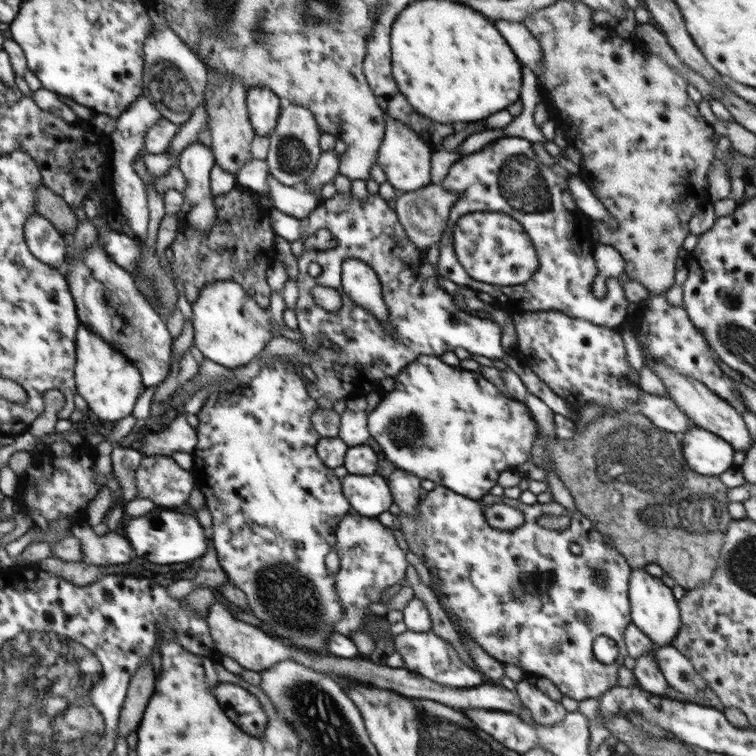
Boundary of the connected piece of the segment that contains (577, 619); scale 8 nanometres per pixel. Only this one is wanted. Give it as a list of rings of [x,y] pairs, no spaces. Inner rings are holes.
[[[435,486],[433,490],[428,491],[425,498],[420,499],[417,506],[417,515],[400,514],[397,520],[397,525],[404,533],[405,540],[409,550],[418,554],[418,556],[424,556],[424,565],[428,569],[437,581],[437,594],[439,594],[439,603],[441,607],[449,614],[457,616],[459,620],[459,626],[461,630],[465,632],[478,646],[481,646],[492,658],[499,660],[501,663],[514,664],[521,668],[526,676],[537,676],[547,678],[551,680],[557,687],[563,696],[568,696],[574,700],[584,700],[585,698],[600,697],[606,691],[609,691],[612,687],[619,686],[618,684],[618,669],[624,664],[624,658],[626,658],[628,651],[623,639],[624,629],[627,624],[631,623],[631,608],[629,605],[629,576],[632,568],[627,564],[625,556],[620,553],[617,548],[610,549],[605,543],[605,535],[602,534],[593,522],[587,516],[584,516],[580,511],[576,511],[571,514],[571,523],[566,528],[561,530],[550,530],[549,528],[542,528],[537,520],[544,515],[562,516],[567,514],[567,508],[564,508],[561,504],[552,500],[551,503],[536,503],[536,504],[524,504],[520,499],[508,498],[505,495],[495,496],[491,493],[485,494],[481,499],[474,500],[470,497],[459,495],[457,492],[451,491],[449,488],[443,486]],[[491,504],[507,504],[512,508],[517,508],[524,515],[524,524],[515,528],[514,530],[502,530],[490,526],[490,523],[486,520],[484,509]],[[600,567],[607,568],[605,574],[607,574],[607,583],[602,586],[595,581],[595,571]],[[513,588],[521,590],[523,597],[518,600],[513,597]],[[598,636],[608,636],[616,642],[619,648],[619,655],[611,664],[605,664],[595,658],[592,651],[592,644]]]

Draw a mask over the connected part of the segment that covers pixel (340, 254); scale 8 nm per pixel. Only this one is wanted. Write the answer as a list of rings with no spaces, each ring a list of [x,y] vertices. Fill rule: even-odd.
[[[342,192],[340,196],[335,194],[318,204],[307,218],[294,218],[276,208],[269,211],[273,232],[288,242],[304,242],[320,228],[330,230],[330,234],[336,238],[336,246],[333,248],[315,249],[310,251],[311,254],[304,252],[297,260],[299,294],[294,312],[303,341],[296,343],[311,355],[308,367],[316,374],[316,380],[306,386],[314,400],[318,400],[320,396],[334,401],[366,397],[370,392],[381,393],[381,378],[395,377],[420,355],[442,357],[445,352],[454,353],[456,348],[462,347],[472,356],[484,356],[493,361],[502,360],[504,350],[501,346],[502,330],[499,324],[492,319],[472,316],[456,306],[453,297],[438,285],[436,277],[440,276],[436,265],[430,265],[426,260],[426,250],[420,250],[411,242],[397,212],[380,195],[369,194],[366,201],[362,201],[351,192]],[[348,259],[365,262],[377,274],[390,317],[390,327],[398,333],[397,338],[386,334],[376,316],[366,308],[358,306],[344,292],[341,266]],[[312,262],[320,264],[321,271],[318,276],[311,276],[308,272],[308,266]],[[314,286],[326,286],[338,291],[342,308],[337,313],[328,313],[320,308],[312,298]],[[321,336],[327,336],[336,348],[323,347]]]

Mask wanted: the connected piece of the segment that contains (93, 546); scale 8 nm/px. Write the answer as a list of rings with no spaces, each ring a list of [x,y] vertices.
[[[85,520],[76,521],[70,529],[73,536],[82,542],[81,550],[84,553],[82,562],[100,567],[132,563],[130,541],[120,531],[110,531],[99,536]]]

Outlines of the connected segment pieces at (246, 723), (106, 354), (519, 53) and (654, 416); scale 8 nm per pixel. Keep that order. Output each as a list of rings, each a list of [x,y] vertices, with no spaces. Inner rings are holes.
[[[221,682],[211,689],[216,700],[222,704],[222,708],[226,708],[227,717],[234,721],[234,724],[249,735],[255,737],[263,735],[268,717],[265,709],[251,692],[229,682]]]
[[[80,325],[76,333],[76,365],[75,381],[77,392],[88,403],[88,406],[97,418],[98,422],[111,422],[132,415],[132,409],[136,400],[141,396],[144,386],[138,370],[122,352],[110,348],[98,333],[90,332],[86,326]]]
[[[495,20],[492,22],[512,47],[514,54],[521,64],[528,66],[540,79],[543,75],[543,48],[538,39],[526,28],[522,22],[510,22],[509,20]]]
[[[641,389],[637,402],[640,413],[662,431],[681,435],[694,426],[667,395],[650,395]]]

